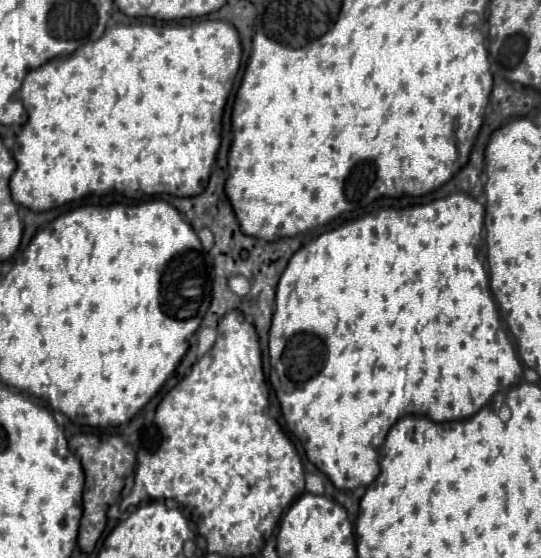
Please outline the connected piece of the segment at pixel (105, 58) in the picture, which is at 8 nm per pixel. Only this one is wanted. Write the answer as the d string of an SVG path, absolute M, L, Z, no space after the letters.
M197 21L191 25L113 25L107 27L103 37L81 45L75 53L57 59L49 59L37 69L31 69L23 81L21 87L21 101L25 105L25 111L29 107L27 123L21 127L13 157L17 161L17 169L11 175L9 189L15 203L29 207L31 211L49 211L53 207L61 207L69 201L77 201L89 193L103 195L109 191L119 191L127 197L143 197L143 195L159 195L169 193L177 197L191 197L199 195L209 179L211 165L215 163L215 155L219 151L221 143L221 111L227 103L227 97L231 93L235 75L239 71L241 63L241 45L239 45L239 33L231 23L225 21Z

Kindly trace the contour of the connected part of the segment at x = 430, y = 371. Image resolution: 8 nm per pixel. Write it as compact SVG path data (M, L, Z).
M453 193L443 199L433 199L423 205L411 205L405 209L385 207L377 213L361 215L349 223L343 223L331 231L321 233L303 245L289 259L275 293L275 313L273 325L269 329L269 355L271 355L271 375L269 381L281 403L283 419L287 429L297 435L303 443L307 459L329 477L337 489L357 489L373 483L379 471L379 457L375 453L385 441L391 425L405 415L427 415L437 423L463 419L475 415L489 399L505 387L511 387L521 379L521 363L515 355L513 341L505 333L499 321L495 301L489 291L489 277L485 271L485 251L483 251L483 215L485 207L465 193Z

